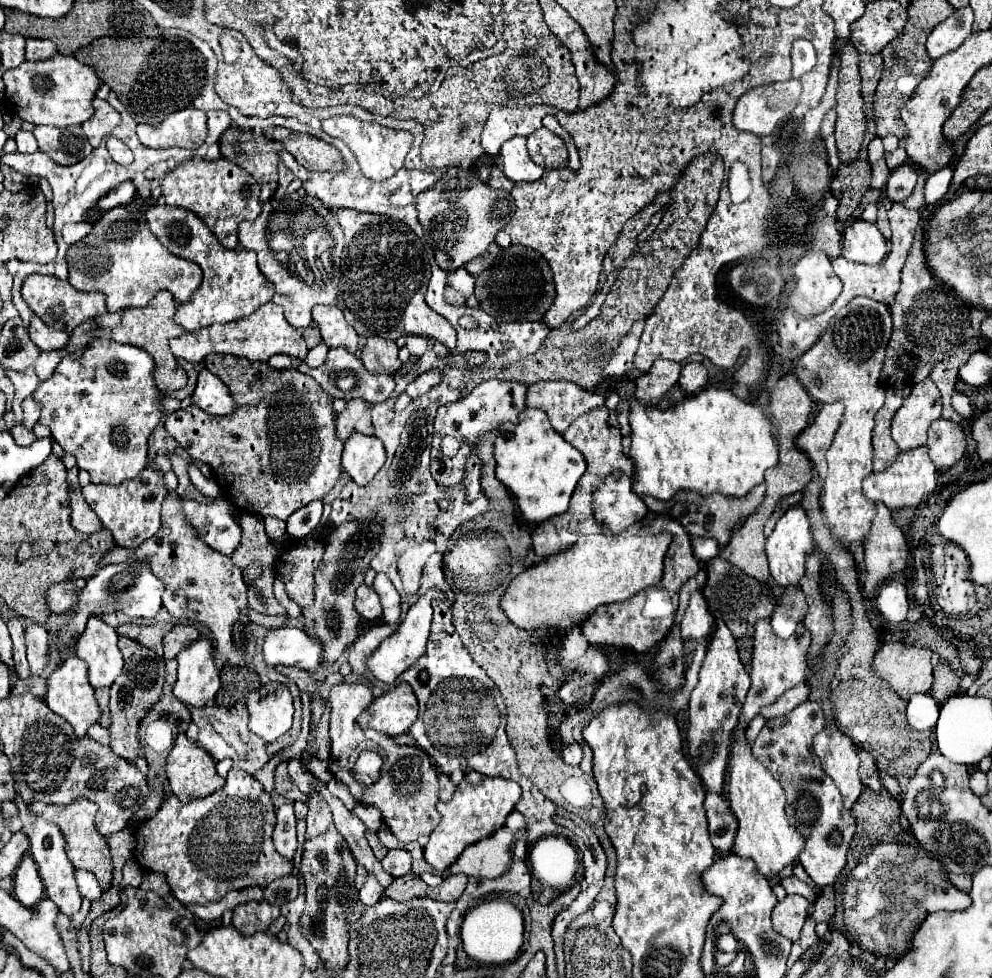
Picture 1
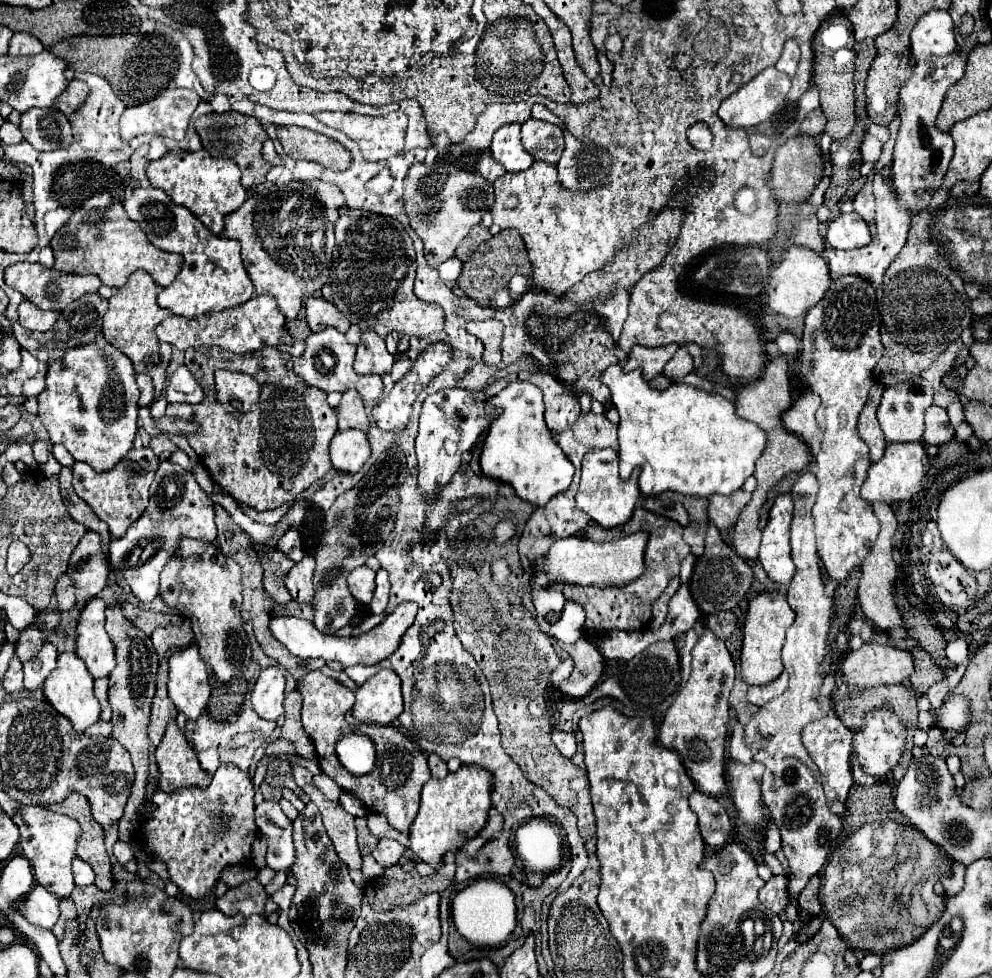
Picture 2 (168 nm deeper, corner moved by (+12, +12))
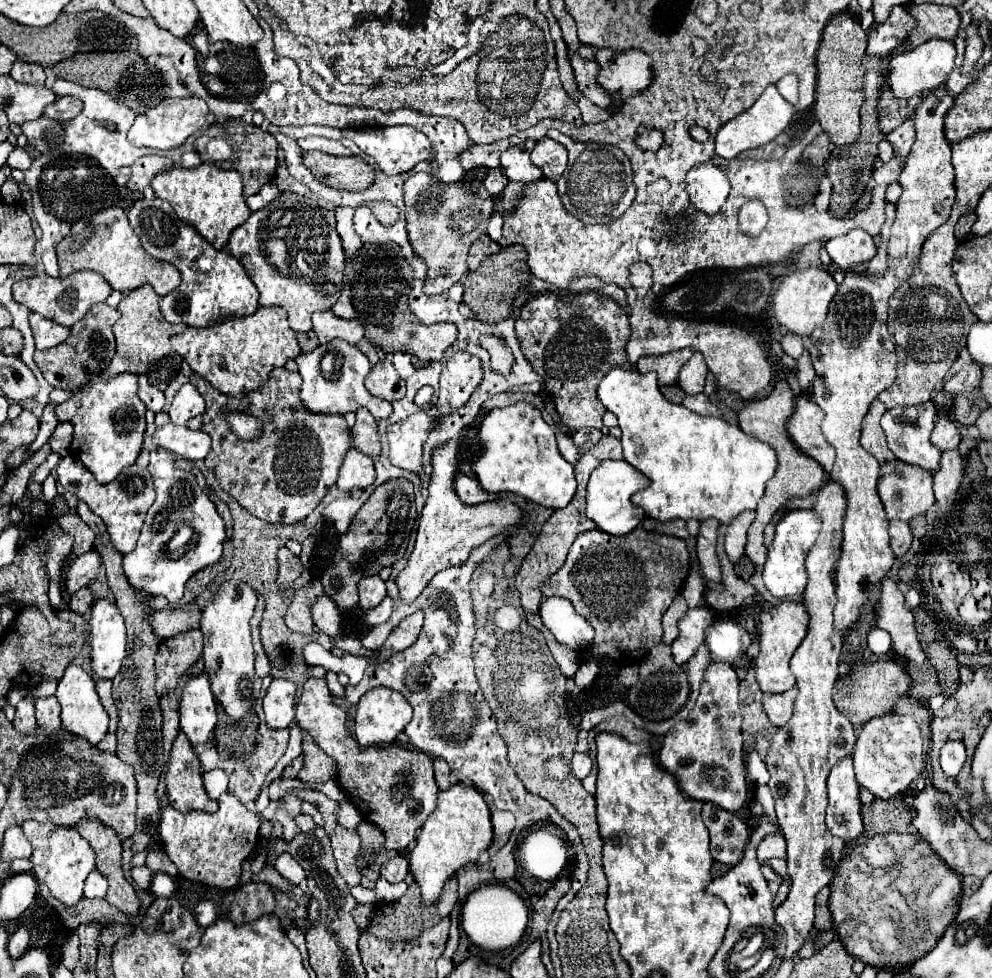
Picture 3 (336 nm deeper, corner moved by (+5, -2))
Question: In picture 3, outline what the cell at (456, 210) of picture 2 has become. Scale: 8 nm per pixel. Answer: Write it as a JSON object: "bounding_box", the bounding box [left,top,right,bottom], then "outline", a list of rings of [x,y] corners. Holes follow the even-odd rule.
{"bounding_box":[403,174,493,296],"outline":[[[413,174],[403,186],[407,234],[415,256],[427,264],[423,292],[429,296],[449,290],[467,272],[467,250],[485,234],[493,214],[493,200],[465,194],[457,184],[443,184],[431,174]]]}

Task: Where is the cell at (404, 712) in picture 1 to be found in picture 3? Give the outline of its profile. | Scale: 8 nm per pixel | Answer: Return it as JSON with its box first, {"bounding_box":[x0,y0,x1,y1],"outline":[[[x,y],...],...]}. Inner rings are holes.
{"bounding_box":[355,688,413,746],"outline":[[[389,688],[367,692],[357,704],[355,738],[361,746],[391,744],[411,722],[413,708],[403,694]]]}

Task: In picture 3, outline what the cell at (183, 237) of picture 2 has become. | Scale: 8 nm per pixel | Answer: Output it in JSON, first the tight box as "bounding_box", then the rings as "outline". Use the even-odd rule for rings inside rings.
{"bounding_box":[129,198,259,328],"outline":[[[159,198],[137,200],[129,210],[129,224],[141,238],[145,252],[149,252],[157,260],[165,260],[165,262],[173,264],[181,272],[179,288],[175,292],[169,292],[167,296],[163,296],[159,302],[161,314],[167,322],[171,322],[171,324],[183,322],[187,326],[205,328],[205,326],[209,326],[213,322],[221,322],[229,316],[249,316],[259,308],[259,292],[257,292],[255,284],[251,282],[251,278],[247,276],[245,268],[239,264],[239,260],[225,254],[223,250],[215,250],[211,244],[207,244],[207,240],[203,240],[203,236],[199,236],[199,232],[193,226],[189,226],[177,218],[177,214],[169,202],[163,202]]]}

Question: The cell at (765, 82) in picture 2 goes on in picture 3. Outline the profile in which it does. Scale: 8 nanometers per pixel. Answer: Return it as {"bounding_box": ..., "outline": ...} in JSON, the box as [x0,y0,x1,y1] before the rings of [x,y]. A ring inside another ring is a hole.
{"bounding_box":[715,86,793,158],"outline":[[[769,86],[749,110],[745,110],[743,114],[735,116],[733,120],[729,120],[725,126],[719,128],[715,138],[715,152],[721,158],[735,158],[743,150],[767,144],[775,140],[789,126],[791,118],[793,118],[793,106],[787,104],[787,100],[783,100],[783,96],[777,92],[775,86]]]}

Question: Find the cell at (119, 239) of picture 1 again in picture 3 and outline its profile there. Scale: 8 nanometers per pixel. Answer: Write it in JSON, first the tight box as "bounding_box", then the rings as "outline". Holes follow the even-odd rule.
{"bounding_box":[55,208,181,296],"outline":[[[107,208],[91,220],[75,222],[71,232],[57,244],[55,250],[63,278],[75,270],[93,270],[103,274],[113,290],[129,292],[143,284],[151,284],[159,296],[167,296],[181,282],[181,274],[173,264],[159,262],[143,250],[139,236],[129,226],[127,212],[121,208]]]}

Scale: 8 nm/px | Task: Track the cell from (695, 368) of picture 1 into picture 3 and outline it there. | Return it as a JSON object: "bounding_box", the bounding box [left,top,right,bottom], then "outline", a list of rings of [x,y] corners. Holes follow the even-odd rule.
{"bounding_box":[679,352,707,394],"outline":[[[695,352],[679,372],[679,386],[685,394],[701,394],[707,376],[707,364],[701,352]]]}

